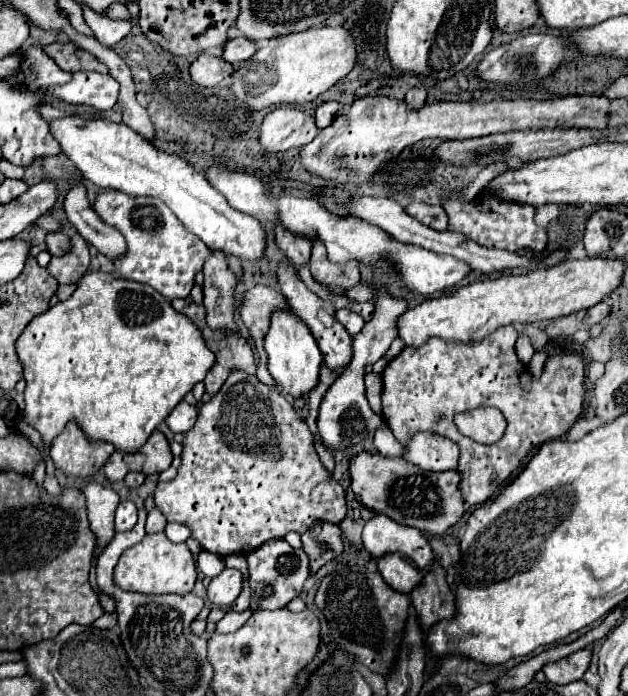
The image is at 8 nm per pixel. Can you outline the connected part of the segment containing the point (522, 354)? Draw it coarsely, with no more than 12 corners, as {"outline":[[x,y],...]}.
{"outline":[[526,335],[518,337],[516,353],[524,365],[530,363],[534,347]]}

